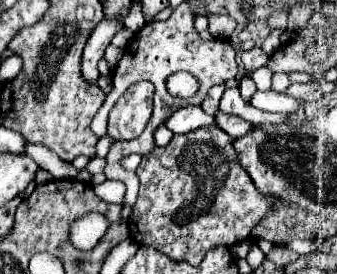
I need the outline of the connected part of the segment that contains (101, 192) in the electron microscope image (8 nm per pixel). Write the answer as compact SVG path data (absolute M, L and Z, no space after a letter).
M105 180L103 184L93 186L95 194L105 200L105 202L113 202L113 204L121 204L123 202L123 194L125 194L125 184L119 180Z

